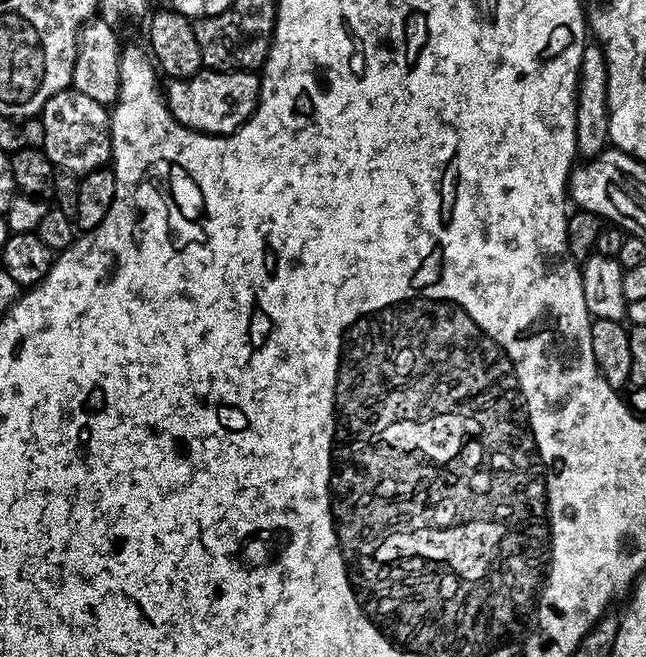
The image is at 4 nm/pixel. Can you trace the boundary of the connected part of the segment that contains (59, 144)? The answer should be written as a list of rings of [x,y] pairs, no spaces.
[[[68,87],[54,94],[45,104],[39,118],[44,127],[44,153],[57,169],[73,174],[92,172],[95,168],[105,167],[112,158],[112,138],[107,127],[100,125],[100,120],[107,121],[110,112],[107,107],[94,98],[86,98],[73,87]]]

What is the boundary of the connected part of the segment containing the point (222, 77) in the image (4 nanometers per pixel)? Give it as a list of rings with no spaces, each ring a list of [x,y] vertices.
[[[201,70],[185,80],[169,79],[163,89],[164,103],[172,117],[182,126],[193,132],[202,132],[206,136],[229,136],[238,131],[252,117],[260,103],[260,76],[252,70]]]

